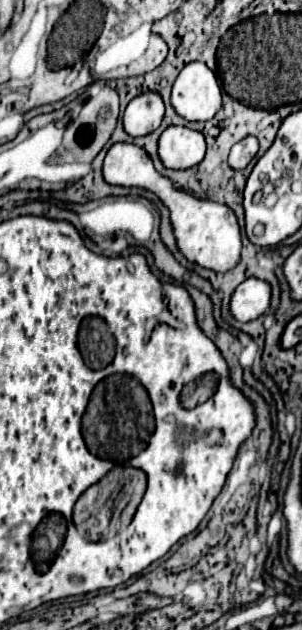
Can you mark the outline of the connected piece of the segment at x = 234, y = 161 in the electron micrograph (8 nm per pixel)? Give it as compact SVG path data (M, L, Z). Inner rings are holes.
M245 137L241 139L239 143L235 143L231 147L231 153L229 153L229 165L233 169L243 169L249 165L249 161L257 155L259 151L259 141L257 137Z

